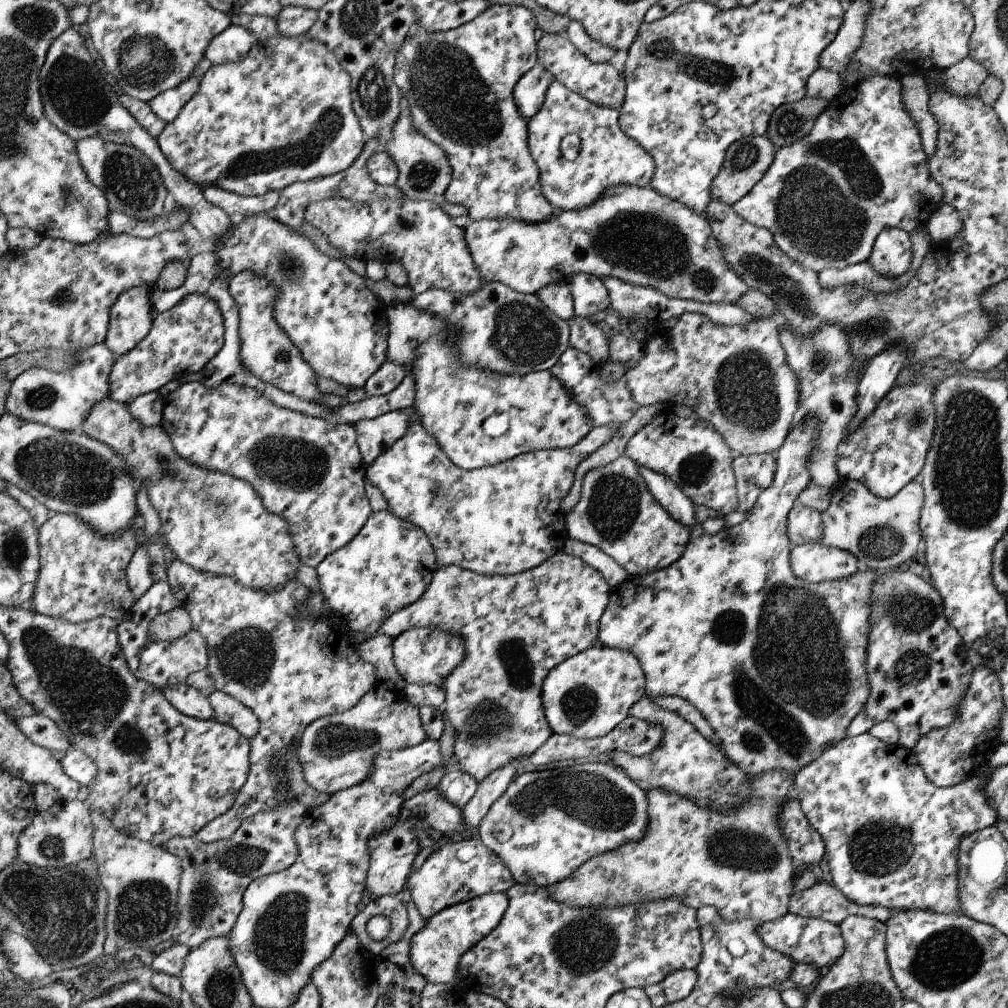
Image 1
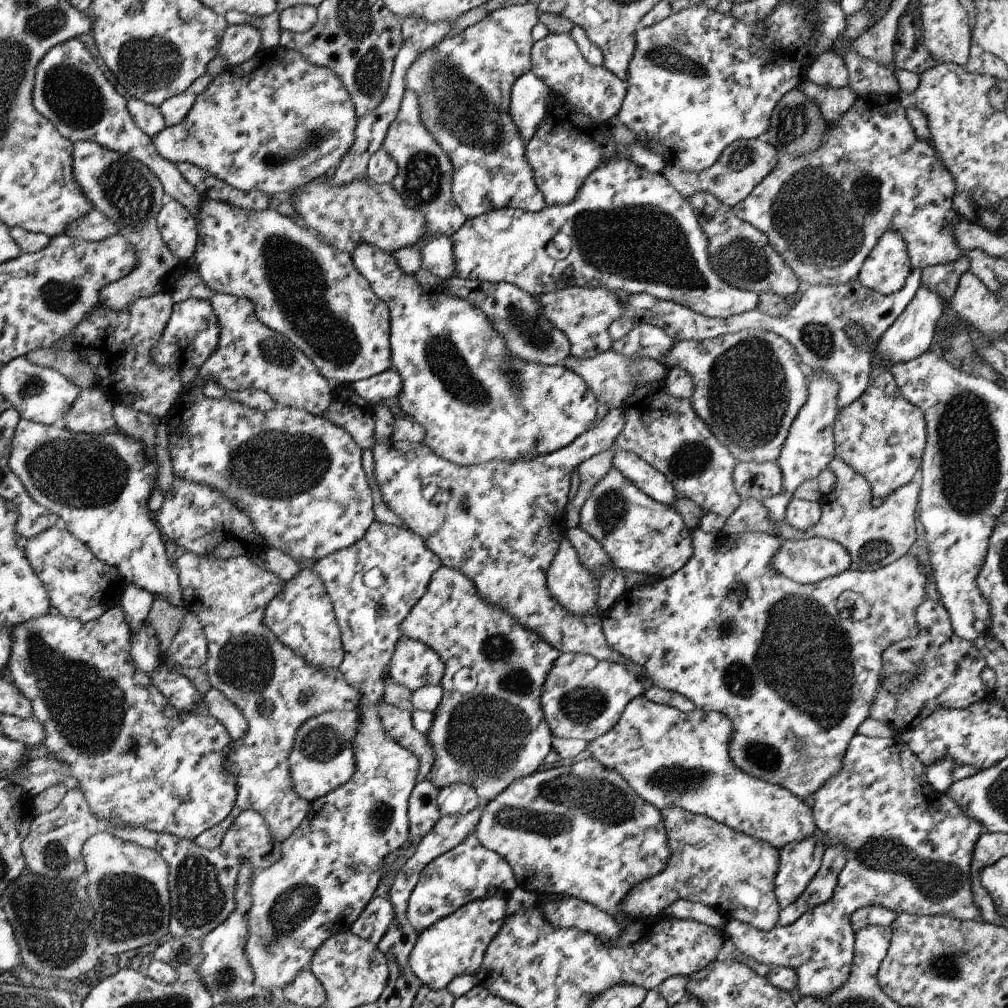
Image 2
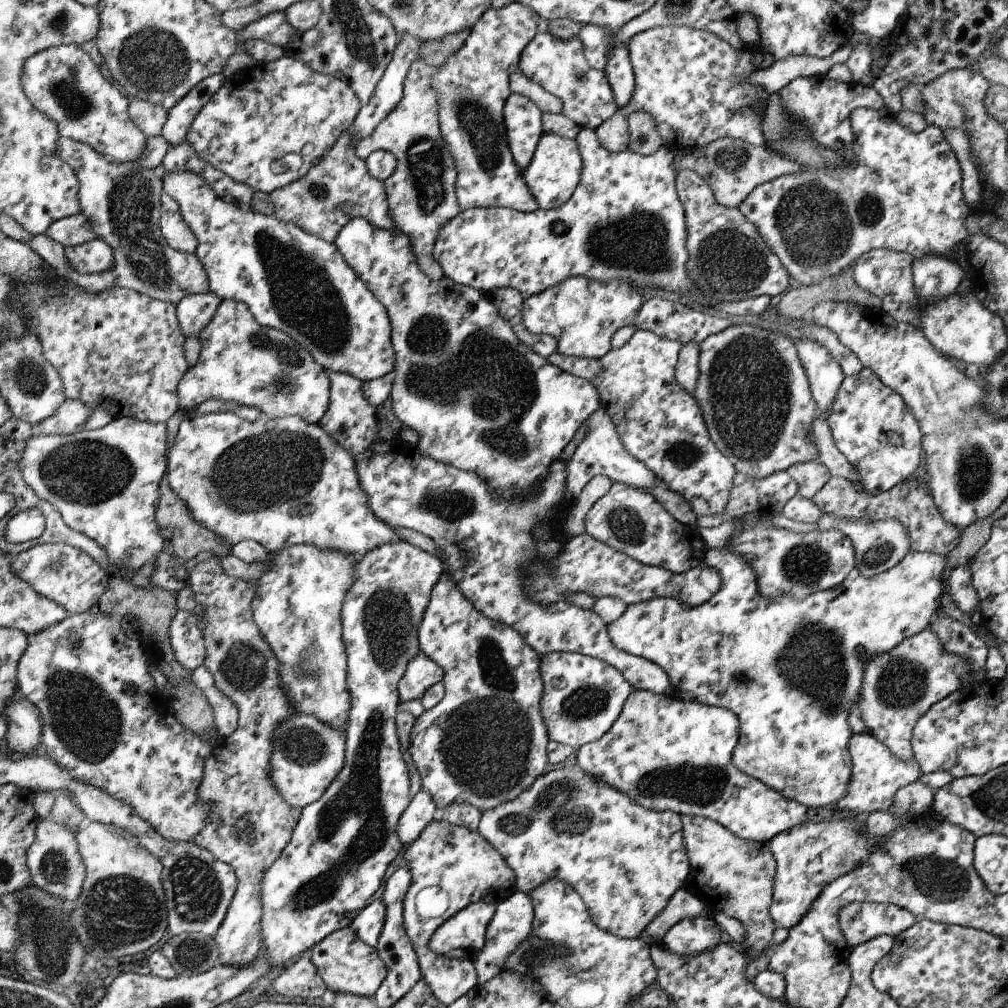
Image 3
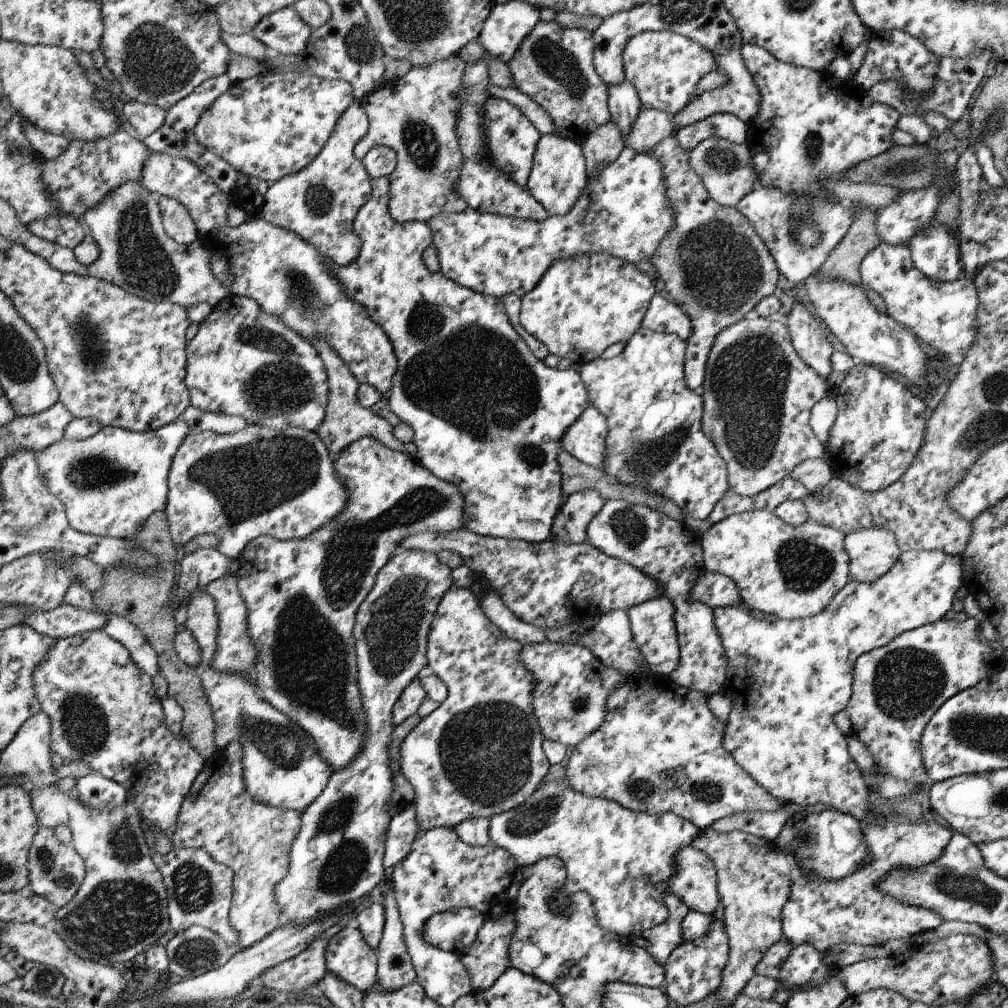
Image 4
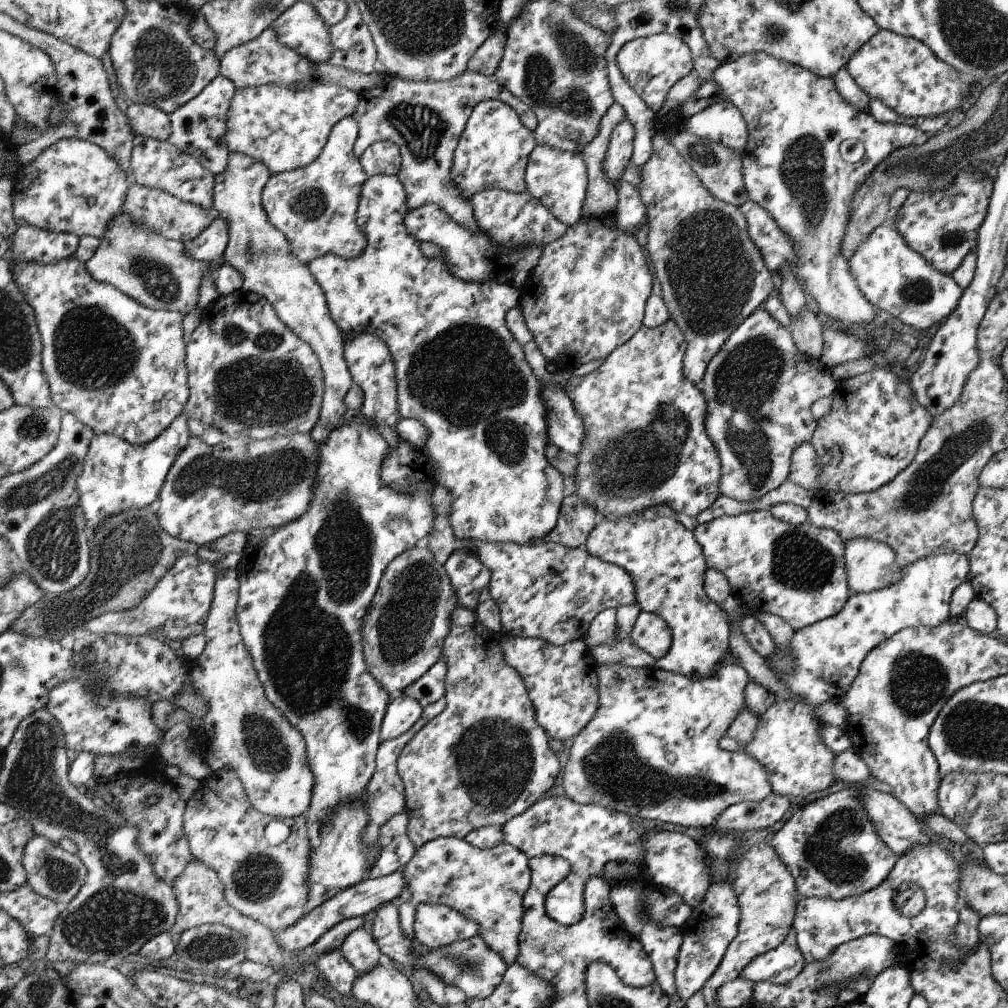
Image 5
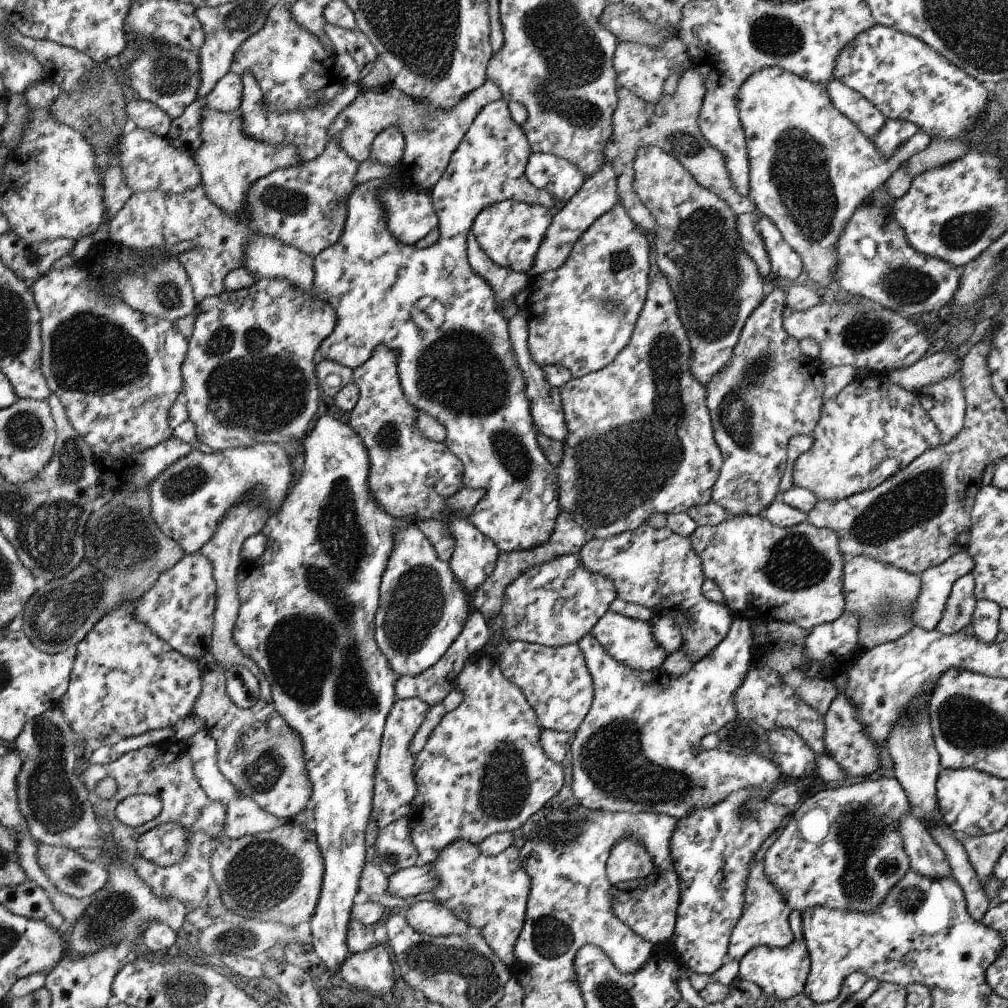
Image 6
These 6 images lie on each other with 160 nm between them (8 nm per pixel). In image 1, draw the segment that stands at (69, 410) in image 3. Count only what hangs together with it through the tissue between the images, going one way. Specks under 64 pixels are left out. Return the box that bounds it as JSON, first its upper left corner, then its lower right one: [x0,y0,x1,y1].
[78,396,300,591]

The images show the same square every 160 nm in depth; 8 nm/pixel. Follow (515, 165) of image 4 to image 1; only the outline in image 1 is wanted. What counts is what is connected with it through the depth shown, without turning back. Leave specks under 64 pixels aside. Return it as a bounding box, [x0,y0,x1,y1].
[512,64,554,120]

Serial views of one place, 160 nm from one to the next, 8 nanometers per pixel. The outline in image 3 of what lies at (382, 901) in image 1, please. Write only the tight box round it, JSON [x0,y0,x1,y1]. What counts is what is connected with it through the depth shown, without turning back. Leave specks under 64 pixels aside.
[350,899,385,947]

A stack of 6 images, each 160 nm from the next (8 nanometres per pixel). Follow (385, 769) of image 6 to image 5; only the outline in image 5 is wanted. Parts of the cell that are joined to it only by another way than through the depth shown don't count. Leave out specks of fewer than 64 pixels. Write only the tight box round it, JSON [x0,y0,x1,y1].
[380,694,423,740]

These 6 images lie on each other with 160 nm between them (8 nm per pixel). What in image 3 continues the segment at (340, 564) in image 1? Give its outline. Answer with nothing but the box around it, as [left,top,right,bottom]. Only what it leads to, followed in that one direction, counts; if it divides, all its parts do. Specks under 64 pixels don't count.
[260,540,445,968]

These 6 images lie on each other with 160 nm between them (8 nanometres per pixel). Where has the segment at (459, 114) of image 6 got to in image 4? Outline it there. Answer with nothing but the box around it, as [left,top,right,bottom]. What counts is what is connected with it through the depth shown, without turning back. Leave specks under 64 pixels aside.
[353,56,555,223]

